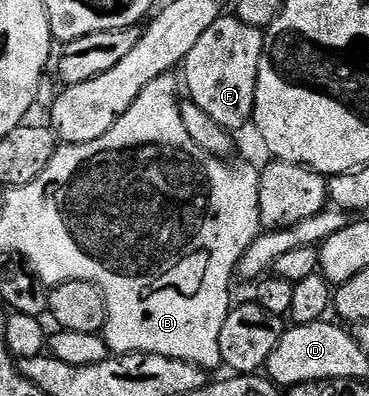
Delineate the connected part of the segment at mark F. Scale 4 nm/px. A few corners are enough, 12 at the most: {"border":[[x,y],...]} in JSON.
{"border":[[214,20],[184,58],[187,97],[223,130],[252,122],[264,35]]}

